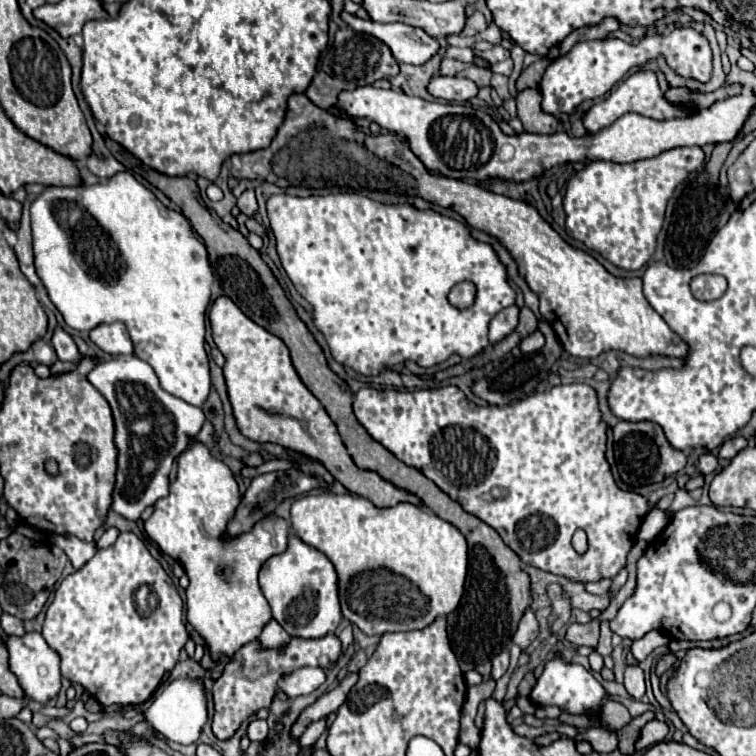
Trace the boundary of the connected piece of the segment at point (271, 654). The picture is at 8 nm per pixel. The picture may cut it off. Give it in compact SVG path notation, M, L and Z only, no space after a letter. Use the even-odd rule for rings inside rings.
M328 634L324 638L314 638L314 640L292 638L292 642L282 650L260 650L258 640L242 646L242 650L238 650L238 654L226 664L224 674L214 682L212 688L214 706L216 706L212 730L216 738L220 740L230 738L248 716L252 716L260 708L268 708L274 694L278 692L276 682L282 674L302 666L320 666L326 670L338 660L340 652L342 652L342 644L336 634Z

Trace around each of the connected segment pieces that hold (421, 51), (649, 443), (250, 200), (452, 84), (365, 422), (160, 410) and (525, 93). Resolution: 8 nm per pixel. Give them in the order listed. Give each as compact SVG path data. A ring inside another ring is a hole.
M344 12L342 18L354 30L374 34L374 38L386 42L386 46L390 46L394 58L398 62L404 62L404 64L422 66L432 56L436 56L438 50L440 50L440 44L436 42L436 38L428 36L424 30L418 30L414 26L406 26L406 24L400 24L400 22L378 24L378 22L372 22L372 20L360 20L358 16L352 16L348 12Z
M618 422L612 430L614 430L614 458L618 472L622 482L632 490L662 482L666 476L674 476L686 466L686 454L674 450L670 442L666 442L662 428L654 426L654 422L638 422L638 424Z
M246 190L246 192L238 198L238 208L240 208L240 212L246 214L246 216L252 216L252 214L258 210L254 190Z
M436 76L432 78L428 92L434 98L444 98L448 102L466 102L478 94L478 86L472 80L460 78L460 76L454 76L454 78Z
M572 382L572 384L564 384L564 386L554 386L548 392L538 392L538 394L532 394L530 398L526 398L522 402L514 402L514 404L506 404L506 406L476 406L474 402L470 402L464 396L464 392L458 386L444 386L444 388L438 388L438 390L416 390L416 392L360 388L354 394L354 414L356 414L358 422L370 432L370 436L374 440L378 440L384 448L388 448L396 458L400 458L408 466L418 468L438 488L442 488L450 498L458 500L458 504L466 512L478 516L488 526L492 526L502 536L502 540L522 558L522 562L532 564L540 570L548 570L548 572L558 574L558 576L566 576L570 580L578 580L578 582L596 582L600 578L614 578L624 568L626 554L634 546L638 528L640 528L640 524L642 524L642 520L648 512L648 502L646 502L644 496L640 496L636 492L624 492L614 484L614 478L610 474L610 466L608 466L606 454L604 454L606 452L606 424L604 424L604 420L600 416L600 410L598 410L596 392L588 384ZM578 528L588 530L590 548L584 556L580 556L572 548L572 536Z
M134 356L96 360L94 368L88 374L88 380L108 400L114 416L114 446L118 450L118 470L112 492L112 510L128 520L138 520L148 506L152 506L156 500L168 494L172 464L178 458L178 454L186 450L186 438L196 436L200 432L204 424L204 412L198 406L190 406L184 400L166 394L158 386L158 378L152 366Z
M534 88L522 90L518 94L516 106L518 106L518 118L524 124L524 130L530 134L554 134L554 132L558 132L558 128L560 128L558 118L552 114L542 114L540 102L542 102L542 96Z

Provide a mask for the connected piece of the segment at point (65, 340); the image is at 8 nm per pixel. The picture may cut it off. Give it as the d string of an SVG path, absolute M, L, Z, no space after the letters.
M56 328L54 336L52 336L52 346L58 354L58 360L62 362L80 362L82 358L88 358L88 354L80 354L78 352L78 346L74 344L72 336L68 332L64 332L62 328Z

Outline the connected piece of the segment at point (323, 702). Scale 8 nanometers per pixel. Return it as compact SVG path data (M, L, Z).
M358 672L346 674L334 690L326 692L316 704L312 704L310 708L306 708L306 710L302 712L302 716L298 718L298 722L292 726L292 732L290 732L290 734L298 738L298 736L306 730L306 726L308 726L310 722L314 722L314 720L318 720L318 718L322 718L322 716L328 716L328 714L332 714L332 712L336 712L336 710L340 708L340 704L346 700L348 692L352 690L352 686L354 686L356 682L358 682Z

